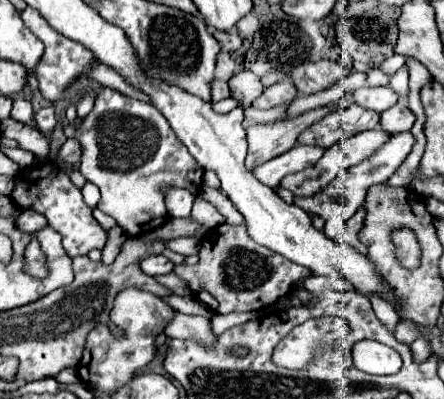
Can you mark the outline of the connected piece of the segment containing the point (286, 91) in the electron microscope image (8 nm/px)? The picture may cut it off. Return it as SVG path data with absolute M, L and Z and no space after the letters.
M281 81L281 83L275 83L271 87L267 87L251 105L257 107L257 109L271 109L279 103L285 103L285 101L293 101L297 97L297 89L291 81Z

